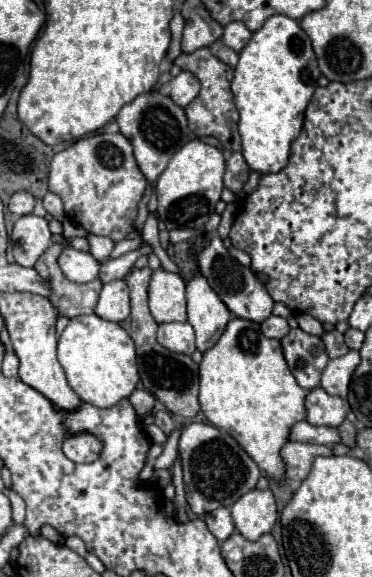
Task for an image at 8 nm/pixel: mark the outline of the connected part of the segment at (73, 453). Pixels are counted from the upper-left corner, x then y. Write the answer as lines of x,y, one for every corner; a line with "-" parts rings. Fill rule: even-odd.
89,432
71,434
63,440
63,452
73,462
95,462
103,450
103,444
97,436

